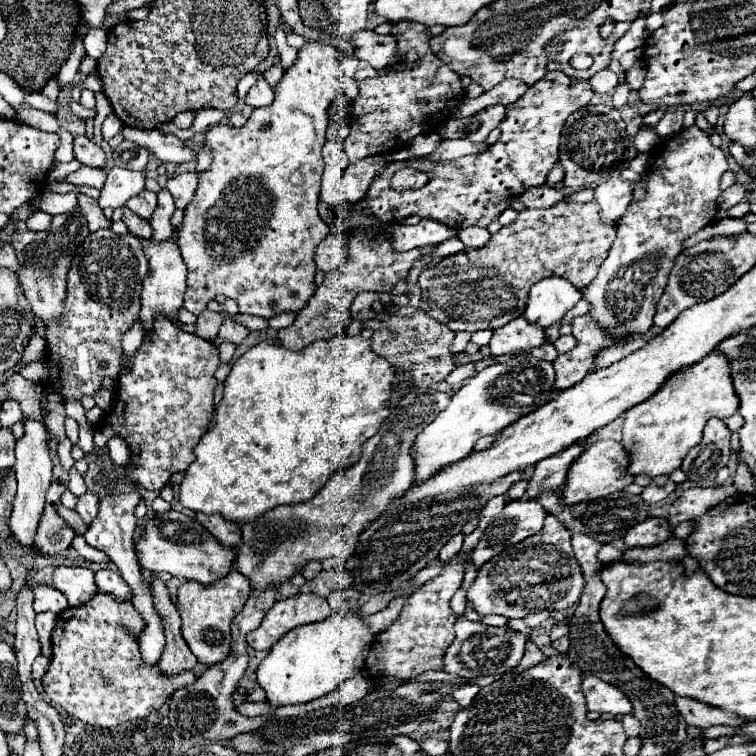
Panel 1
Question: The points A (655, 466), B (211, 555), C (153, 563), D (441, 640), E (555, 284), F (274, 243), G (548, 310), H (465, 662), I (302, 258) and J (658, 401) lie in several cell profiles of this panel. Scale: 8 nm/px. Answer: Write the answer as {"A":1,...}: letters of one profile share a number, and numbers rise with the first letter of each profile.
{"A":1,"B":2,"C":2,"D":3,"E":4,"F":5,"G":4,"H":6,"I":5,"J":1}

